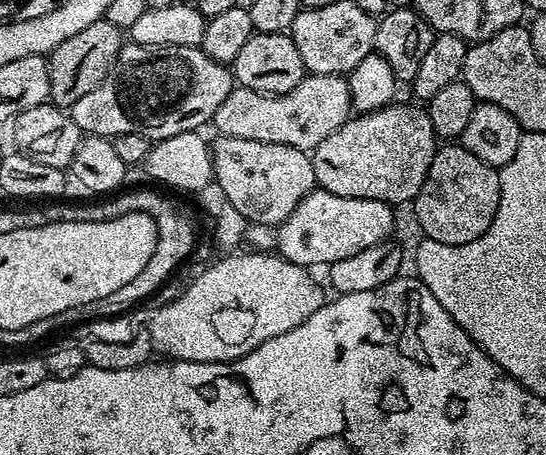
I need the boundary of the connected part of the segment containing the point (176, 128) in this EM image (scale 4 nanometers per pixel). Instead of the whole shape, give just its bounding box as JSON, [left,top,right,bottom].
[70,42,234,142]

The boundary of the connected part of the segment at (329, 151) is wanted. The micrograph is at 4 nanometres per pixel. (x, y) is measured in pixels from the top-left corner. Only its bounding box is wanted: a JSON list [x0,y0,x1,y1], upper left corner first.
[311,102,438,206]

